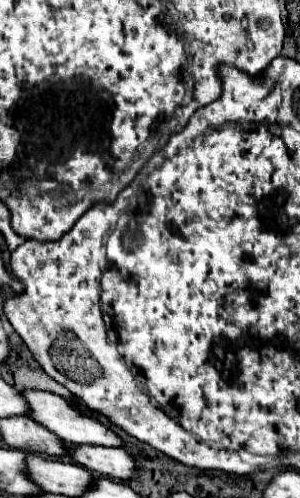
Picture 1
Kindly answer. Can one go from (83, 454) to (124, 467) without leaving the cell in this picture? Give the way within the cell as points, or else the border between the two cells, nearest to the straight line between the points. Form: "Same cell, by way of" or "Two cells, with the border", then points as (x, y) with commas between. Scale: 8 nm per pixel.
Same cell, by way of (88, 450)

